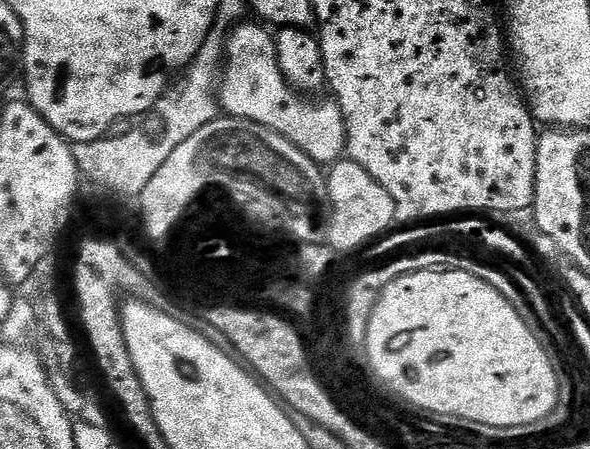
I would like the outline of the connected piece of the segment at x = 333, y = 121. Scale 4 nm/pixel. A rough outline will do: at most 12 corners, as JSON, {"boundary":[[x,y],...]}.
{"boundary":[[244,21],[217,90],[232,118],[285,136],[315,162],[347,148],[339,103],[291,86],[275,34]]}

